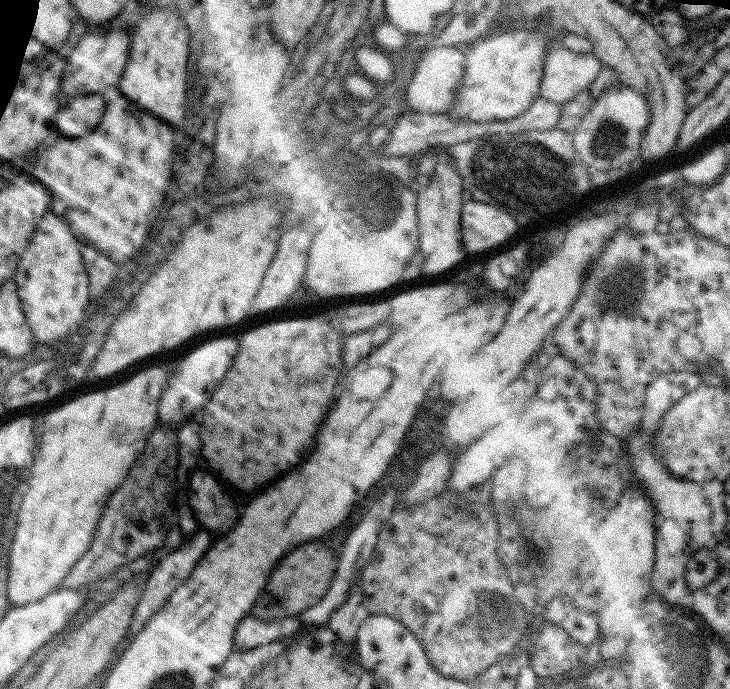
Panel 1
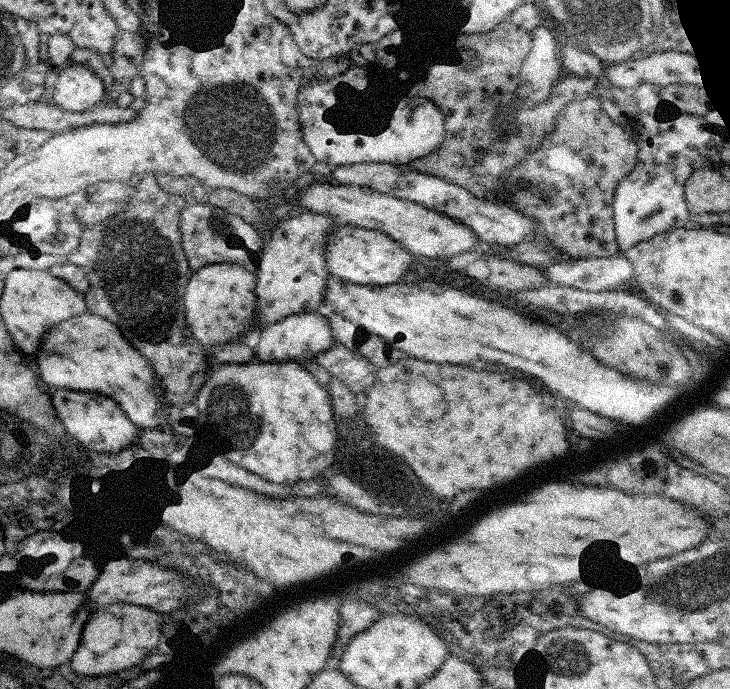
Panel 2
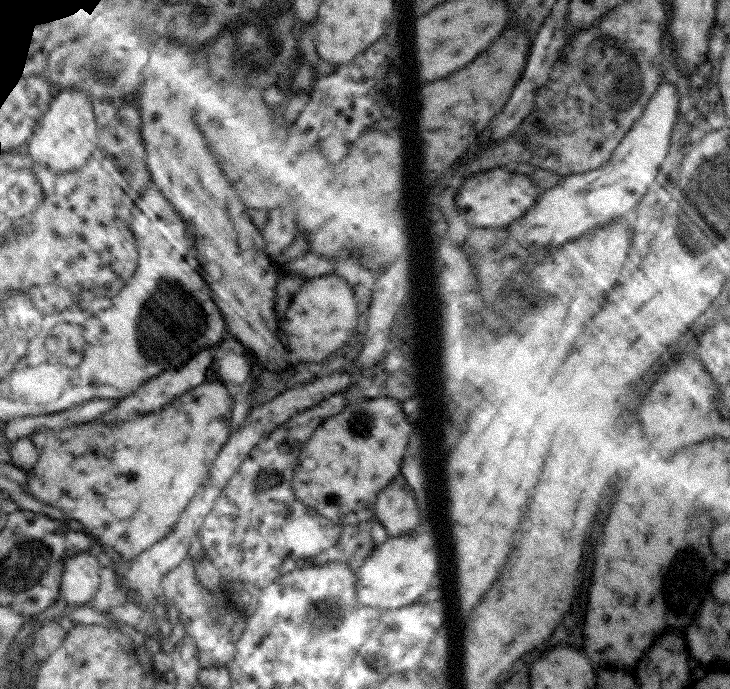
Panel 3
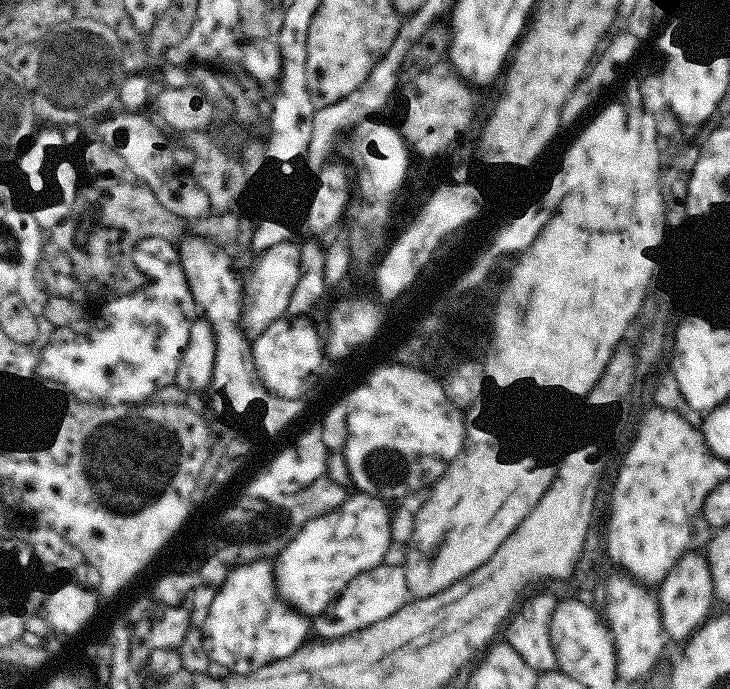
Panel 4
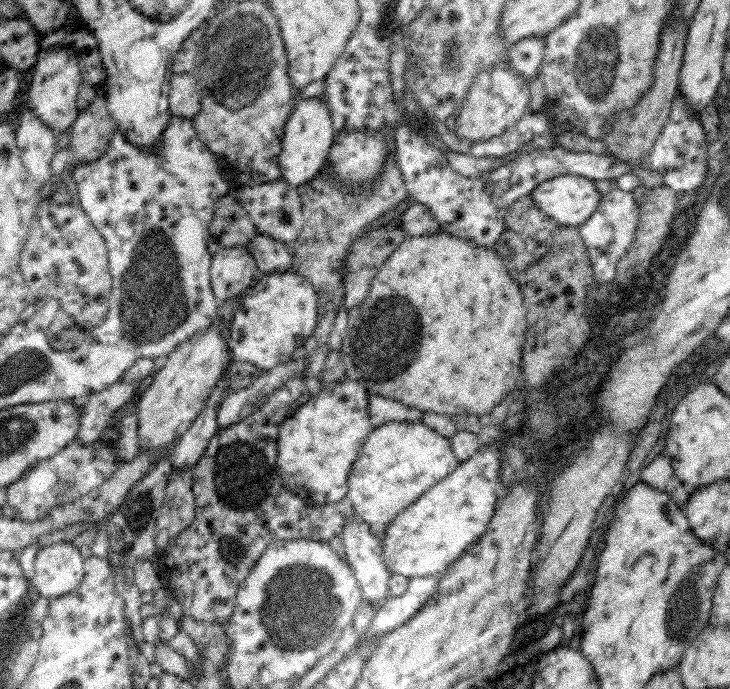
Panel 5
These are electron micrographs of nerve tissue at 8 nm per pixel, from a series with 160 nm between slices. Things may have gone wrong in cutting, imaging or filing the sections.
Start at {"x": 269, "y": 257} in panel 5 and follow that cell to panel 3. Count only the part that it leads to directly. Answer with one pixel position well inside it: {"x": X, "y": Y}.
{"x": 333, "y": 240}

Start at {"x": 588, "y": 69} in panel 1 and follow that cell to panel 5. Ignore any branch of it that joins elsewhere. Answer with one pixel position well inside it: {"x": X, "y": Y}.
{"x": 291, "y": 610}

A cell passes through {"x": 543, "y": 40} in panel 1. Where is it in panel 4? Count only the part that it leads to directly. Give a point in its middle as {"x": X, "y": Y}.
{"x": 312, "y": 571}

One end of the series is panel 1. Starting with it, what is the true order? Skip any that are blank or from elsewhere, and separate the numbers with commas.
1, 2, 4, 3, 5

